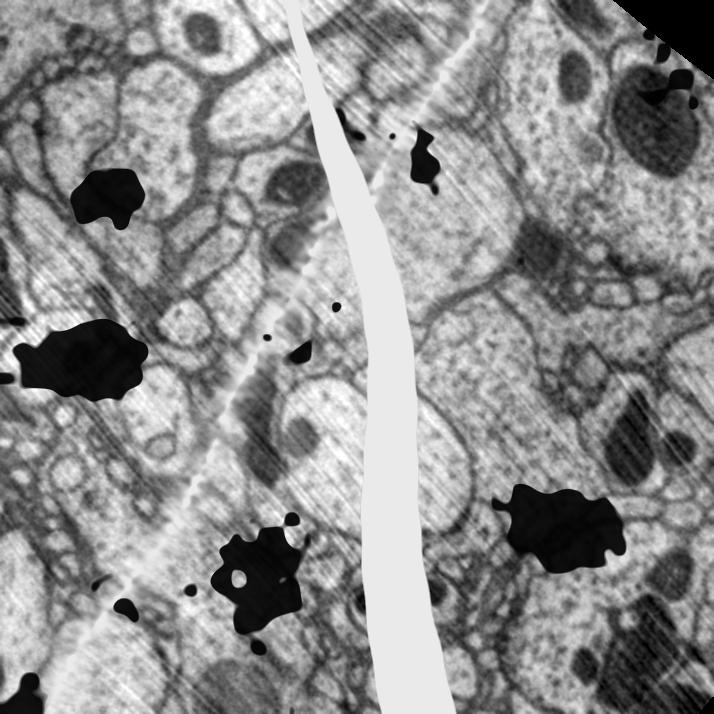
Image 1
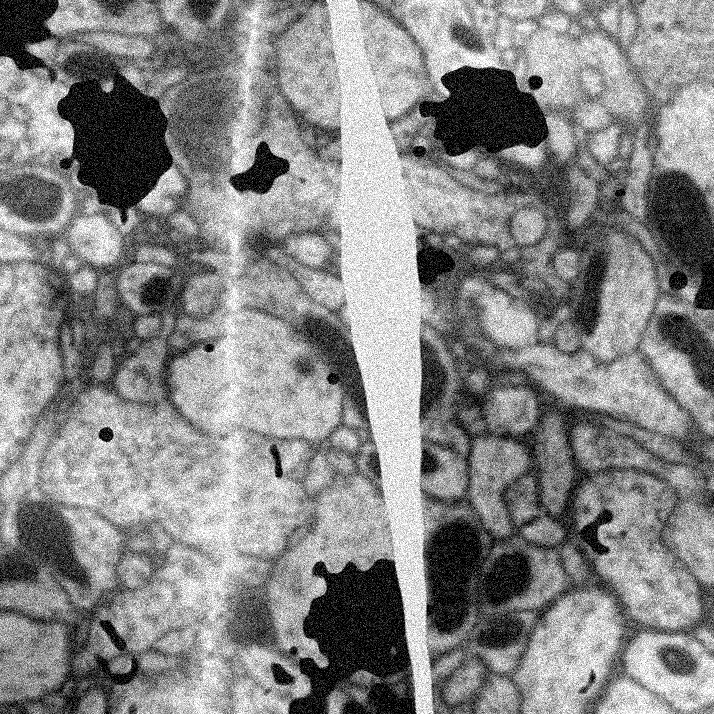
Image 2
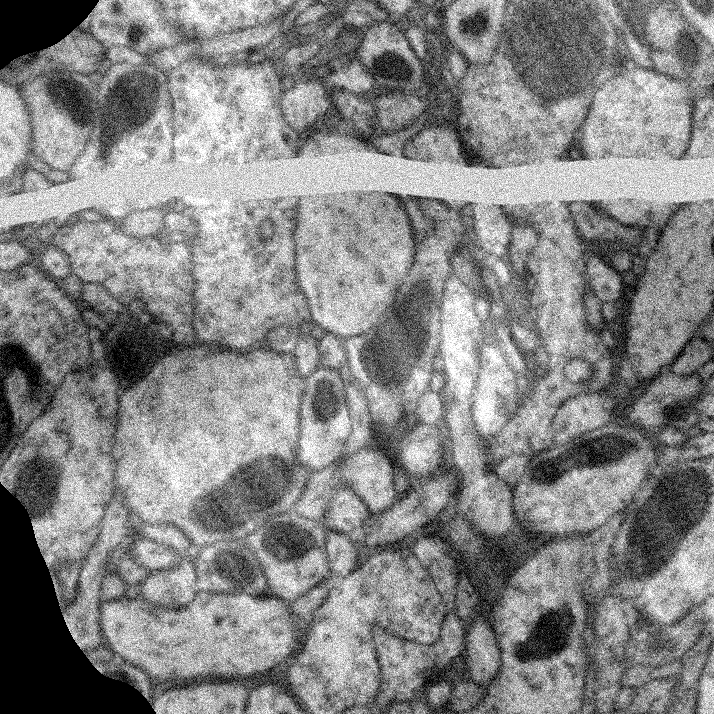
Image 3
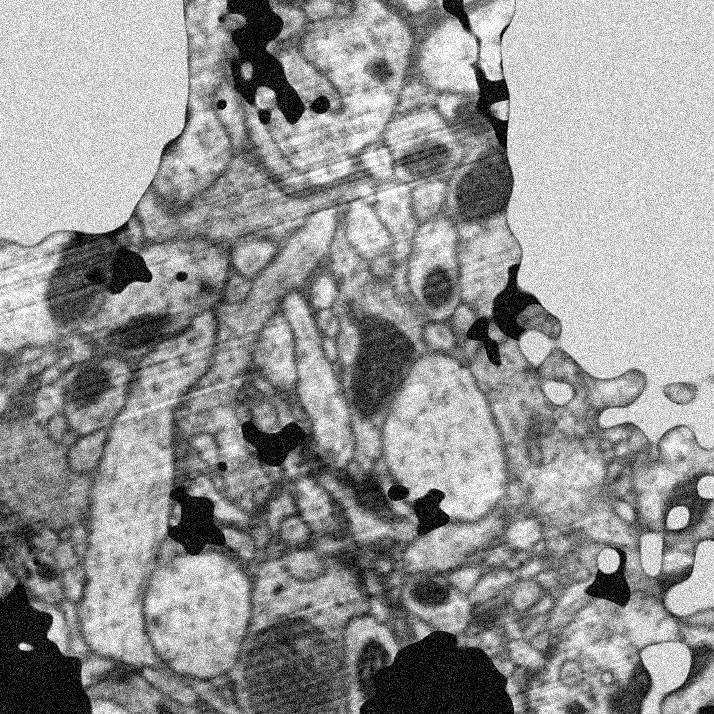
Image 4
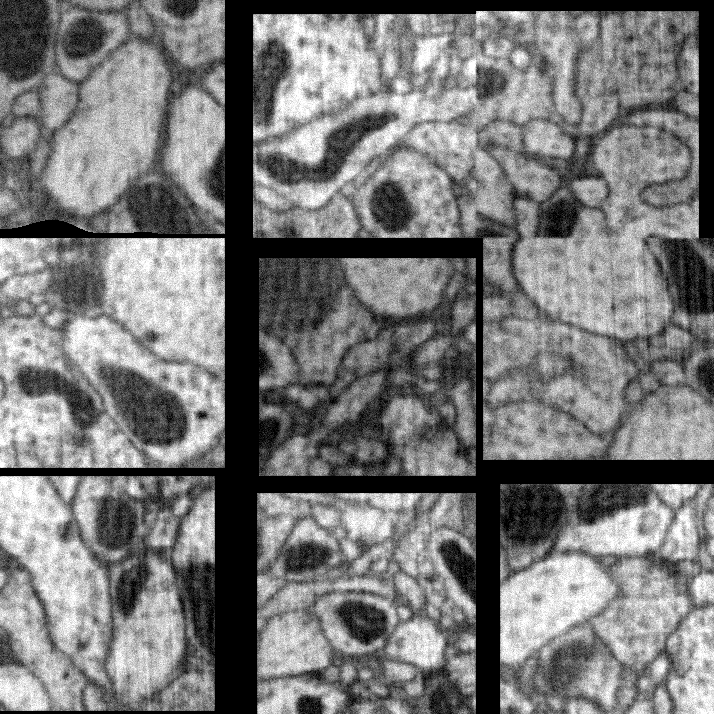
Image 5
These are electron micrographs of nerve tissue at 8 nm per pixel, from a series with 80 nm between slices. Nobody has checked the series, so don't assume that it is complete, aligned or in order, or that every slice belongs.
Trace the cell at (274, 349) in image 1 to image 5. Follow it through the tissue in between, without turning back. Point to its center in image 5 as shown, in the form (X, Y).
(532, 181)

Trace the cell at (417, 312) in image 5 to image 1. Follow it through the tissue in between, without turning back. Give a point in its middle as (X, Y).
(101, 683)

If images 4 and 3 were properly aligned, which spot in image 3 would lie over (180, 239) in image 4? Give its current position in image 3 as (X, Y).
(555, 532)

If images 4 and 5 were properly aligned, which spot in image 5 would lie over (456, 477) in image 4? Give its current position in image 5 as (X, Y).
(553, 257)

